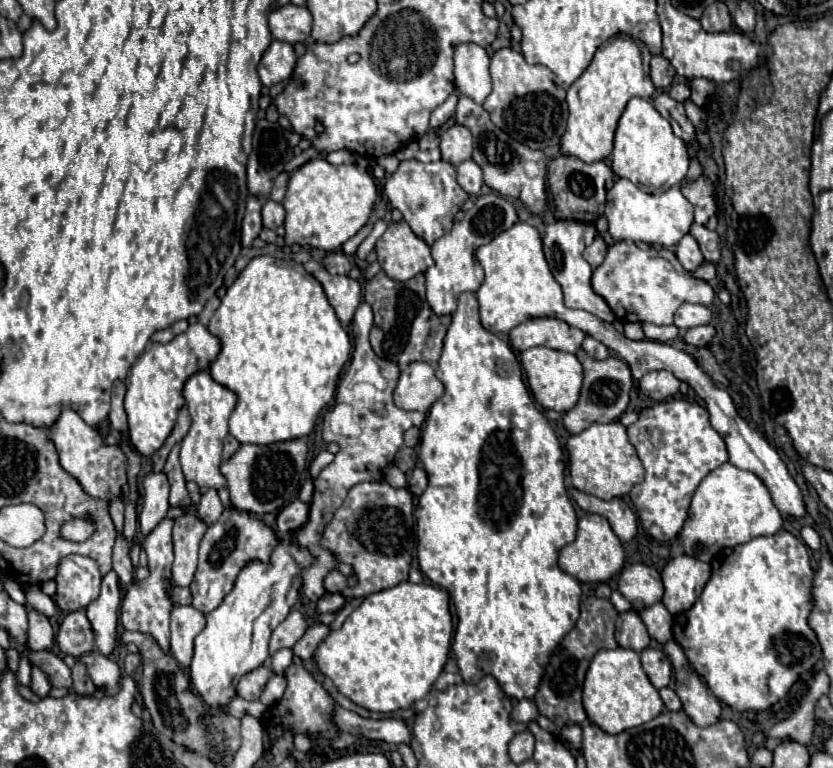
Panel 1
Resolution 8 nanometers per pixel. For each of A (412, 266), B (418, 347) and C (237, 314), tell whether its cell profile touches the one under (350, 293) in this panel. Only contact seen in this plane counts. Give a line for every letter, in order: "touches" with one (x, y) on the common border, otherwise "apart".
A: apart
B: touches (362, 291)
C: touches (327, 299)

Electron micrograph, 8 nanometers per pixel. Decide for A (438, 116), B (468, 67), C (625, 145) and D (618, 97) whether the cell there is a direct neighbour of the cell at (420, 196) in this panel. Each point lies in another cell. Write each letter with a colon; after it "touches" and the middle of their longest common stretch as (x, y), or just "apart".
A: apart
B: apart
C: apart
D: apart

